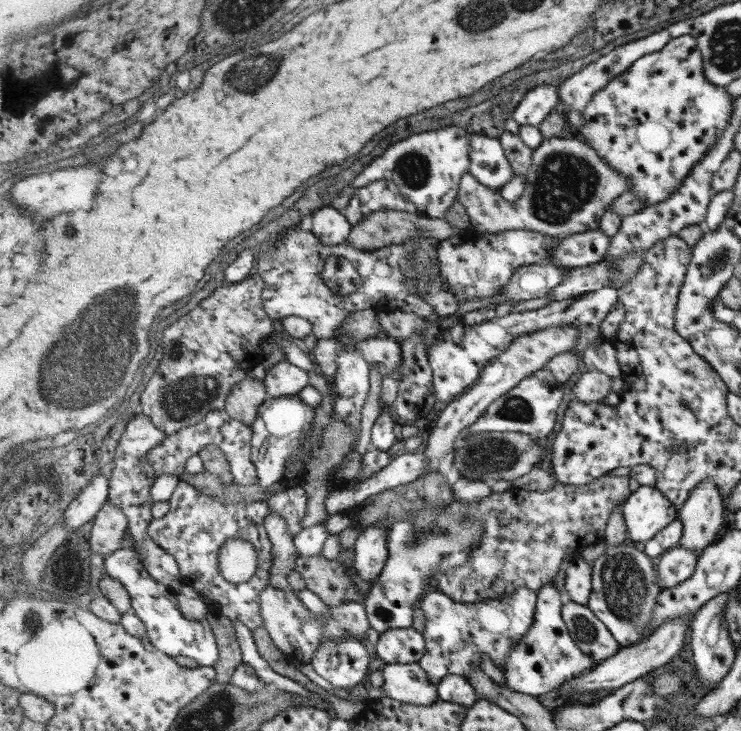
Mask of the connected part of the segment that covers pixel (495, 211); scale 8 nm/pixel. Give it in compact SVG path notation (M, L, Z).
M553 137L545 139L534 149L533 164L528 172L525 190L518 201L507 201L499 194L499 190L481 184L471 173L462 176L458 200L464 206L472 226L483 233L500 233L505 231L535 231L549 236L568 236L594 231L599 228L601 218L610 204L618 196L632 187L626 174L616 171L603 160L599 153L586 142L575 138Z

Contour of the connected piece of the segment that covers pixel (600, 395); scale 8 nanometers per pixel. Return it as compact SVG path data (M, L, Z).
M593 370L584 373L577 382L571 390L576 399L583 403L598 403L611 393L613 376L600 370Z

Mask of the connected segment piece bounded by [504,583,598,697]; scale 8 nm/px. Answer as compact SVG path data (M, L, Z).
M553 583L544 586L542 590L538 591L537 614L535 615L534 626L520 640L520 643L511 649L508 659L504 662L507 665L507 670L504 672L505 686L514 691L537 697L539 694L547 694L551 690L562 688L568 680L579 677L579 675L587 673L589 669L598 666L598 662L593 657L590 657L579 648L576 640L568 631L566 620L562 615L563 605L561 594L559 594Z

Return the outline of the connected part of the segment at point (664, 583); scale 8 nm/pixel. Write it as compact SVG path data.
M679 546L668 550L656 559L658 586L664 590L675 588L693 576L700 557L696 552Z

